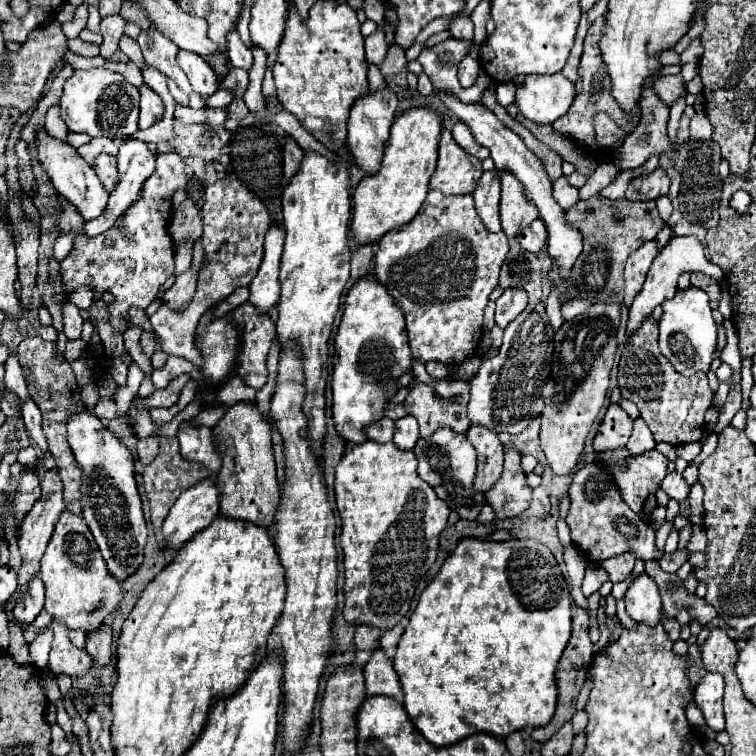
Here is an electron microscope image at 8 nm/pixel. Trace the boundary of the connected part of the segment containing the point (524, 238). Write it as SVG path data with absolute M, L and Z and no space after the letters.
M539 218L524 228L522 235L520 235L522 249L526 249L528 253L534 253L534 255L538 255L540 249L544 249L546 241L546 227L544 222Z

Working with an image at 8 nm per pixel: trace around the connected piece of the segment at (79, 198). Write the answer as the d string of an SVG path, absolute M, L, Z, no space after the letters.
M40 129L34 137L36 149L38 149L38 161L42 165L42 169L48 173L50 181L54 183L54 189L64 195L80 213L86 221L98 217L108 201L108 193L104 191L100 179L96 177L96 173L90 169L90 165L78 155L78 151L68 145L66 141L60 141L56 137L50 137L50 133L46 129Z

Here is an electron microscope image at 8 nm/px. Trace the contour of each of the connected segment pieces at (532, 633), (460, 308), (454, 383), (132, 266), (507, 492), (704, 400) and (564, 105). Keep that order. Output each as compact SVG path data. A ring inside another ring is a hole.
M472 537L460 539L456 549L442 563L438 575L422 591L420 601L414 613L410 615L410 623L406 631L402 633L402 639L396 649L394 669L400 677L400 685L404 691L404 707L406 707L408 717L412 719L416 729L436 747L454 745L472 733L492 733L496 737L506 737L510 731L516 731L522 727L546 725L552 719L554 709L556 709L554 671L570 639L570 629L572 629L570 627L570 589L548 547L544 547L538 541L528 541L528 539L508 539L508 541L482 541L482 539L472 539Z
M430 191L424 205L420 207L418 215L408 223L404 225L404 229L394 229L390 231L388 235L384 235L380 241L378 241L378 247L376 247L376 255L374 255L374 277L378 283L382 283L386 287L386 291L390 295L394 295L396 299L396 305L402 309L404 317L406 317L406 331L408 331L408 341L410 341L410 349L412 349L412 355L414 359L422 361L422 363L428 363L428 361L438 361L438 363L444 363L444 365L460 365L464 361L468 361L474 353L476 353L476 347L482 339L482 317L484 317L484 307L488 303L488 297L490 297L490 291L498 285L498 273L500 273L500 265L502 261L506 259L506 253L508 253L508 241L504 237L504 233L492 233L488 231L480 217L476 215L476 209L474 209L474 199L472 195L444 195L442 191Z
M414 379L414 385L404 401L404 407L410 415L414 415L420 423L420 435L428 437L430 433L434 433L436 429L442 427L450 427L456 433L466 433L470 423L466 417L466 405L470 401L470 385L458 379L440 379L438 383L426 385L420 383L418 379Z
M162 153L156 157L154 173L144 181L140 197L118 217L118 223L96 235L84 237L86 221L80 221L80 213L64 201L64 197L56 195L60 213L56 215L56 231L60 235L74 235L72 251L62 259L60 273L64 279L64 287L74 291L80 285L88 285L94 291L94 301L100 301L104 291L114 295L112 303L106 305L108 321L112 329L124 333L130 327L128 311L132 307L144 309L164 285L164 281L174 273L174 243L168 235L168 221L172 217L172 197L178 189L188 185L186 163L178 153Z
M514 449L504 451L504 471L492 489L488 489L486 503L496 511L498 519L516 517L530 505L532 489L526 483L526 475L520 469L520 453Z
M648 319L630 337L622 349L618 365L618 385L622 397L636 403L642 419L650 427L656 441L666 441L670 445L682 445L698 441L704 431L704 413L712 405L712 389L708 387L706 373L698 371L690 377L680 375L666 357L658 351L658 323Z
M562 73L554 75L528 75L516 87L516 105L520 113L538 123L554 123L562 117L574 99L574 83Z

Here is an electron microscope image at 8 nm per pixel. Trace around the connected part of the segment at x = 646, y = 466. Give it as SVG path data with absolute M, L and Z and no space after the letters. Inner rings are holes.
M622 447L622 449L614 449L614 451L606 451L606 453L598 453L596 455L600 461L604 461L606 469L612 473L618 489L620 489L620 495L622 499L630 505L630 509L634 509L640 519L648 521L650 519L650 513L652 509L656 509L656 489L660 487L662 479L666 477L666 463L668 459L658 453L656 449L650 449L650 451L644 451L642 455L628 455L628 451Z

